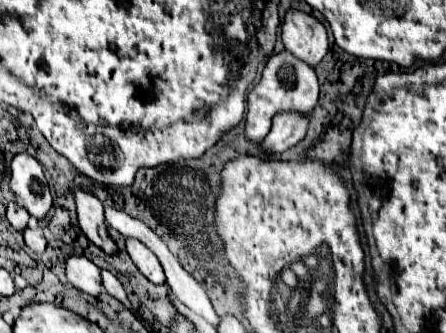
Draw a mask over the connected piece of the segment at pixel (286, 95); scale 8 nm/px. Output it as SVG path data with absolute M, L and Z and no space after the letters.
M288 51L272 55L264 67L260 83L248 95L248 113L244 119L244 135L250 143L260 143L272 125L272 117L284 111L310 115L318 101L318 77L310 65L296 59Z

